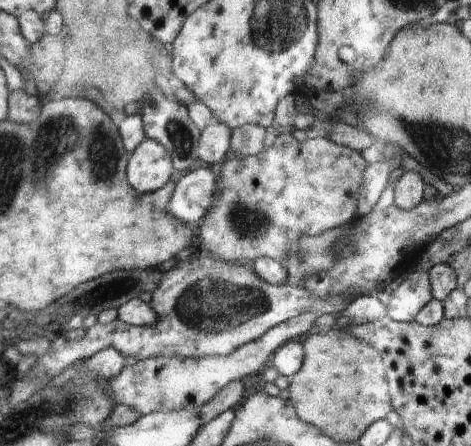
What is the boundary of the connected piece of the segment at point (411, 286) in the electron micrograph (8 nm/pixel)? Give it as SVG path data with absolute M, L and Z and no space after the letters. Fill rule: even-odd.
M410 272L401 285L392 291L386 315L398 322L413 322L423 307L434 299L428 272Z

